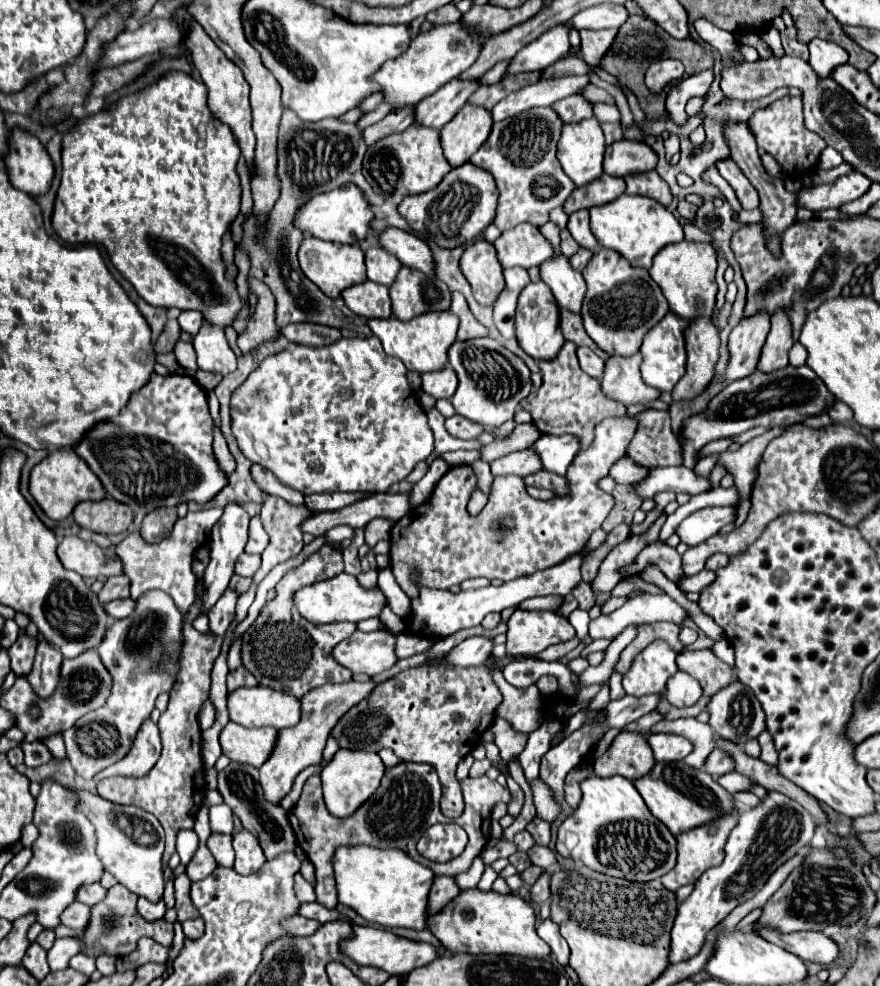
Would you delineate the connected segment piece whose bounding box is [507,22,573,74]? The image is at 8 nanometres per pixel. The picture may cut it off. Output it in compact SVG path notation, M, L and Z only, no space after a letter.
M559 24L545 34L541 34L537 40L527 44L511 62L507 74L511 72L533 72L533 70L543 70L551 64L555 64L561 56L565 56L571 48L569 44L569 30L573 26Z

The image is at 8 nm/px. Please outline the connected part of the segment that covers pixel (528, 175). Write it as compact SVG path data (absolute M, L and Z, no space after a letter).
M531 108L513 118L495 122L487 142L475 152L475 156L471 156L475 166L493 174L501 192L493 220L499 230L515 228L521 222L543 226L549 220L549 212L563 206L571 190L575 190L573 180L563 172L555 156L561 126L563 122L555 116L553 108Z

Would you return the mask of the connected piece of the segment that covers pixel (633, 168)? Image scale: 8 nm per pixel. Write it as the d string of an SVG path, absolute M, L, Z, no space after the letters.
M619 140L607 146L603 158L603 170L611 176L627 176L635 172L647 172L657 166L657 154L637 140Z

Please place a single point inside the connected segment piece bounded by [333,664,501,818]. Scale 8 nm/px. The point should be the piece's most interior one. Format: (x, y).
(431, 714)

